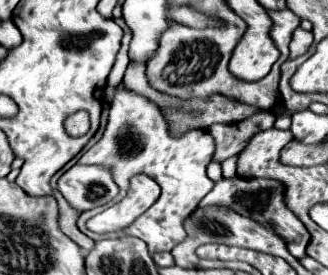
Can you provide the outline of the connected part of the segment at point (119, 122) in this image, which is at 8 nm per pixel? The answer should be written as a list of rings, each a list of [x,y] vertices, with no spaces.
[[[123,87],[111,103],[109,123],[101,141],[83,153],[79,163],[111,167],[113,179],[121,189],[117,199],[121,199],[127,193],[127,183],[137,173],[145,173],[159,183],[161,187],[159,201],[155,201],[151,209],[145,211],[127,229],[113,233],[113,237],[131,235],[143,239],[149,247],[149,253],[153,255],[159,251],[171,251],[177,243],[185,239],[187,233],[183,229],[183,221],[189,217],[189,213],[197,209],[197,203],[215,185],[205,173],[207,165],[213,159],[213,153],[215,153],[215,143],[207,131],[195,129],[179,139],[171,137],[161,109],[153,101]]]

